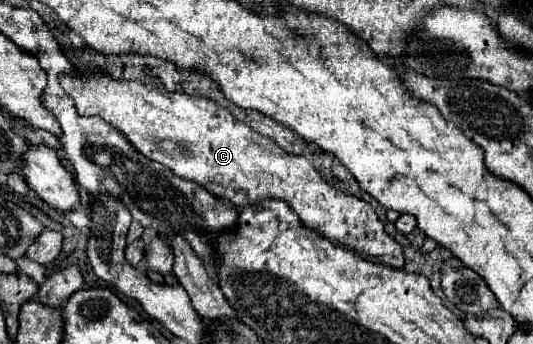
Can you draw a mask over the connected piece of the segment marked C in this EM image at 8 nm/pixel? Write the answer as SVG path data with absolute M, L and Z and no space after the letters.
M108 74L72 78L70 96L78 114L100 116L122 132L142 156L160 162L184 180L200 184L214 196L220 194L238 208L262 198L284 200L306 226L316 226L333 244L354 250L368 260L380 260L394 268L404 266L402 246L384 232L384 224L368 202L338 192L316 172L306 156L284 152L272 138L238 122L214 100L164 92L142 82L114 80Z

